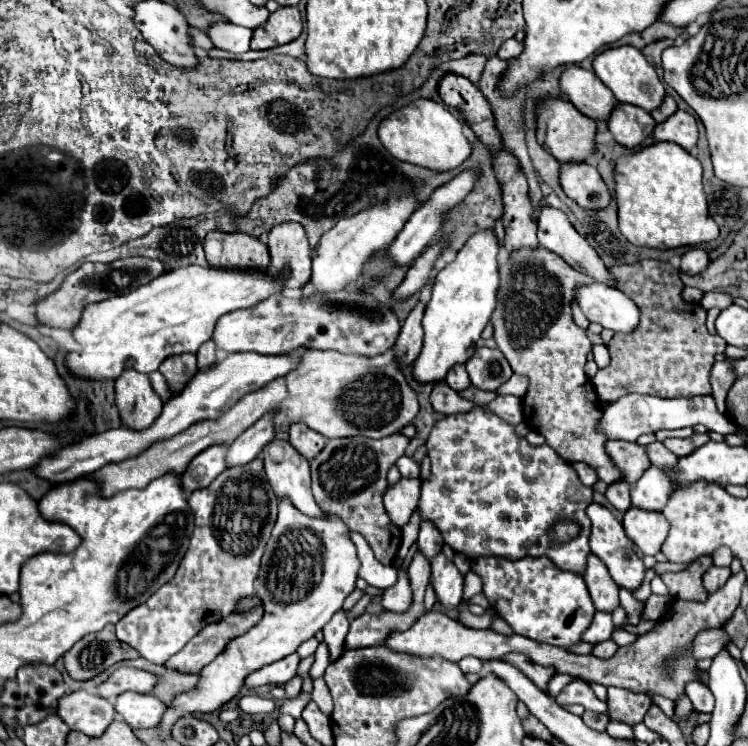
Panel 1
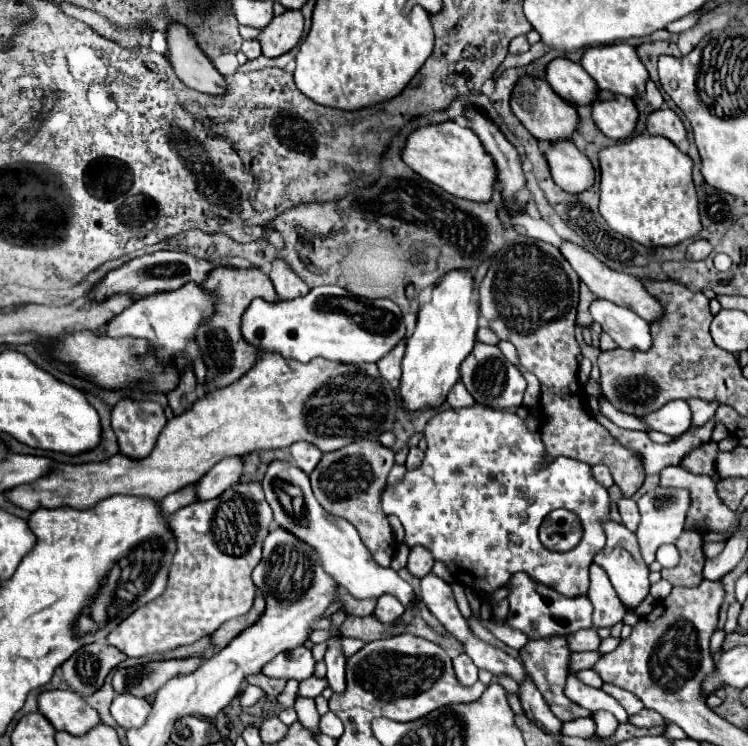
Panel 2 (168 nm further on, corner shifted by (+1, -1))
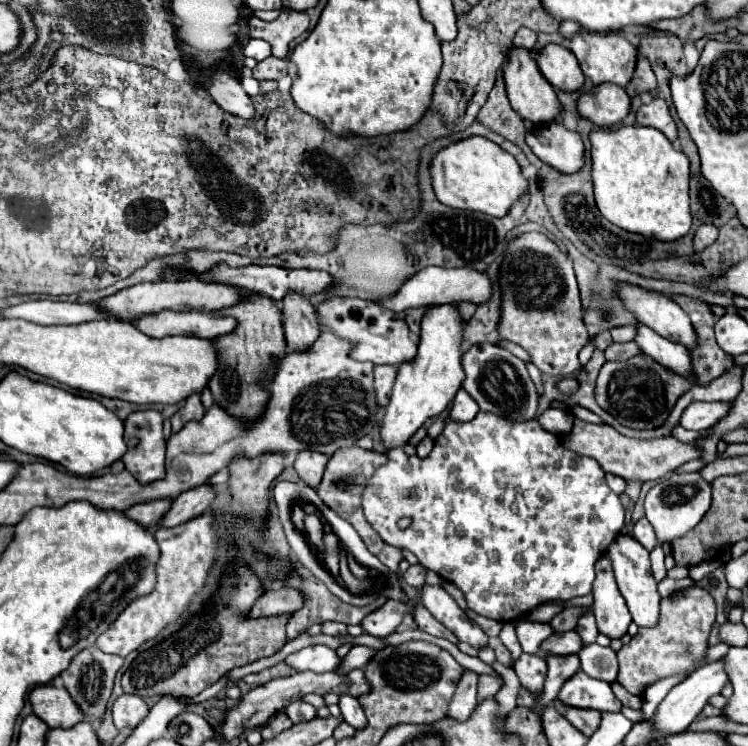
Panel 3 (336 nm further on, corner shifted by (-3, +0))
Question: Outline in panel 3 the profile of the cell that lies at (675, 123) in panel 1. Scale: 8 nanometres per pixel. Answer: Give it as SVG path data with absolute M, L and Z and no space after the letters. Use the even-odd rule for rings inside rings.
M653 97L649 103L641 105L637 111L637 123L645 127L659 129L669 141L677 139L677 127L669 115L669 107L663 99Z

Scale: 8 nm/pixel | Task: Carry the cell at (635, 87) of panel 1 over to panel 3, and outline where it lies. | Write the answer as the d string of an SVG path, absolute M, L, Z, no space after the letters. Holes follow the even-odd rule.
M577 31L569 39L569 49L575 53L581 71L587 79L591 79L595 85L599 83L615 83L625 87L631 81L631 75L635 71L635 47L621 37L619 33L607 33L607 35L591 35L589 31Z

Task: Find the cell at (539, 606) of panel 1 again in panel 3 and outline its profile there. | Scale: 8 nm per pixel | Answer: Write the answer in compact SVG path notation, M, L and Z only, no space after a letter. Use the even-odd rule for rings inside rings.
M593 613L583 615L583 617L579 619L575 631L577 631L579 637L583 639L583 645L591 645L591 643L595 643L599 631L597 631L597 625L595 625L595 617L593 617Z

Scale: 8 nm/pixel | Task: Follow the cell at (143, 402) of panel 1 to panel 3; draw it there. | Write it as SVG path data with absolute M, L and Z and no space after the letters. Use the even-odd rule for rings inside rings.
M137 411L125 419L125 433L139 439L139 445L123 455L125 469L139 481L151 483L165 475L163 417L157 411Z

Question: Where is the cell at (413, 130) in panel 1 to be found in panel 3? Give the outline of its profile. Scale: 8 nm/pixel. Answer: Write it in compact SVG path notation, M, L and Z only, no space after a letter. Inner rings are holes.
M469 137L439 151L433 159L431 175L435 195L441 203L455 209L487 213L491 217L507 215L513 203L529 189L529 183L523 177L515 157L485 137Z

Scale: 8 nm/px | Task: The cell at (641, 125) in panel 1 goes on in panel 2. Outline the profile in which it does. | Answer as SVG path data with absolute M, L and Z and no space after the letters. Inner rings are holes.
M601 90L593 102L593 120L605 136L613 140L625 140L635 132L639 112L635 102L627 96Z

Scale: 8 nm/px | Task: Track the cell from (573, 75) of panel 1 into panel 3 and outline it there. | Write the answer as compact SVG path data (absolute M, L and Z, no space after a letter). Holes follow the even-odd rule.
M563 45L543 47L537 53L537 67L543 77L559 91L577 91L585 81L575 55Z

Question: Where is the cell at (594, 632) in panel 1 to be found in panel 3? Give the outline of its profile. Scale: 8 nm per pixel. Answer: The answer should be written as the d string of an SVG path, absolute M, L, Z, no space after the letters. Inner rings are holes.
M569 631L563 635L553 633L539 647L541 655L571 655L571 653L579 653L581 649L583 649L583 643L575 631Z

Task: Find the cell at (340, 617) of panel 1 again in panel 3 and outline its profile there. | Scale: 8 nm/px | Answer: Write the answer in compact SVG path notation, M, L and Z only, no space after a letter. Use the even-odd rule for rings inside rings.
M341 695L341 701L339 701L339 709L345 717L345 721L355 727L355 729L363 729L367 727L367 719L365 719L365 713L359 705L359 701L355 697L349 697L349 695Z

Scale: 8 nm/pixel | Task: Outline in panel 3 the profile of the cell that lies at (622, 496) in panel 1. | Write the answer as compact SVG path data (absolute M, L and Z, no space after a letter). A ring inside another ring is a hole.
M645 517L635 523L635 527L633 527L633 537L635 537L647 551L653 551L653 549L659 545L659 541L655 539L655 531L653 531L651 523L649 523Z

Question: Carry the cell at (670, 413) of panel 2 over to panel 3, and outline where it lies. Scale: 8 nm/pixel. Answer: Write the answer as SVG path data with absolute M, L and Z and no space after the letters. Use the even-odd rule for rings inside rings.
M691 403L683 415L681 415L681 425L685 429L709 429L721 419L725 419L731 413L731 403Z

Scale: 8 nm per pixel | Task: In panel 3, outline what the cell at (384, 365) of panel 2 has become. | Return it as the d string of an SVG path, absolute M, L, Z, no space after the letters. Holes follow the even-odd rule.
M377 365L373 371L373 383L375 383L375 397L379 407L385 407L389 403L389 395L397 377L397 367L389 367L389 365Z

